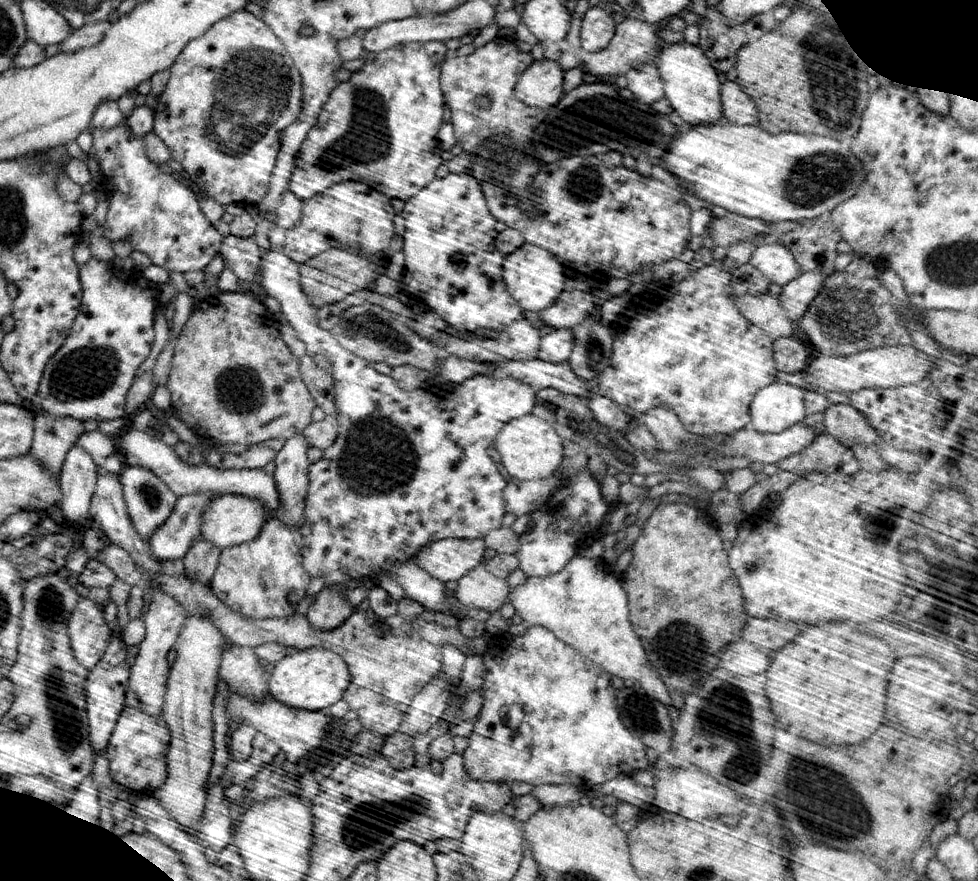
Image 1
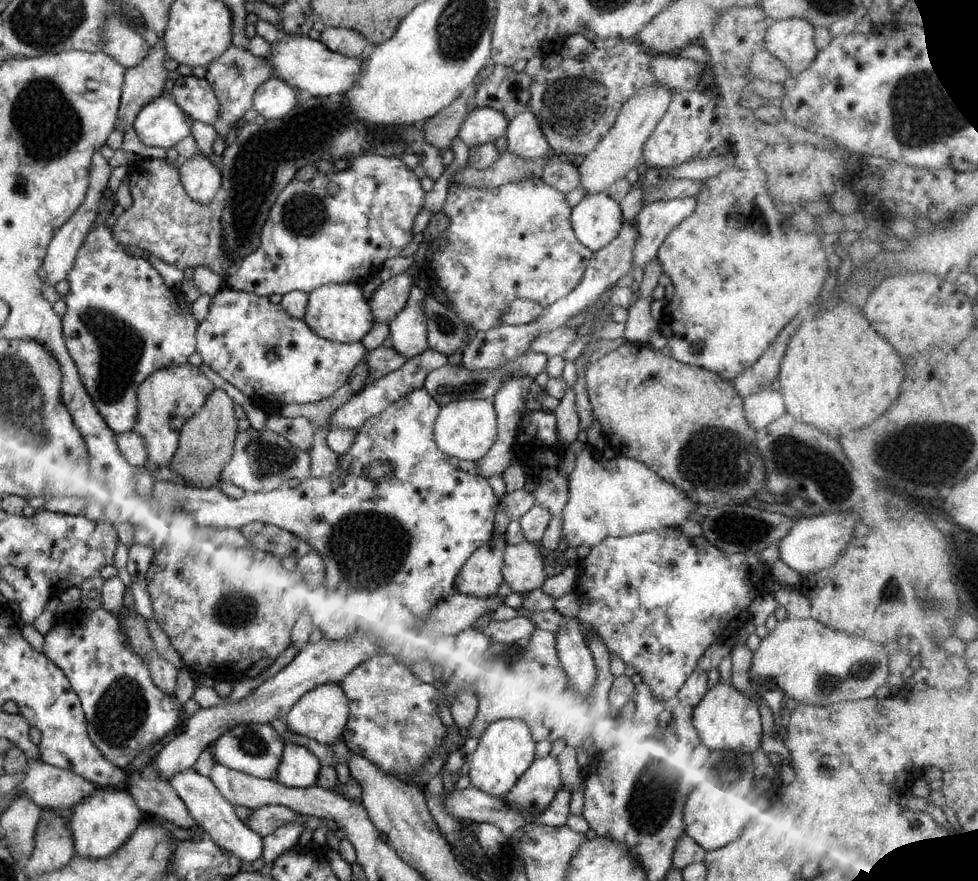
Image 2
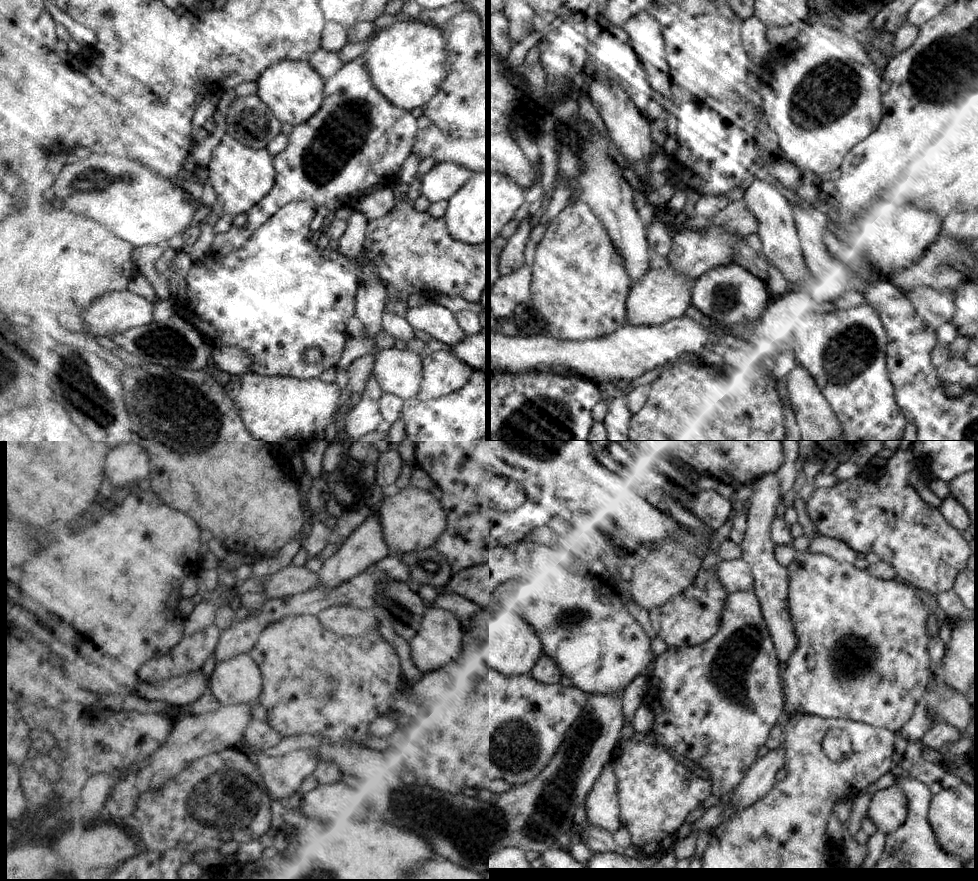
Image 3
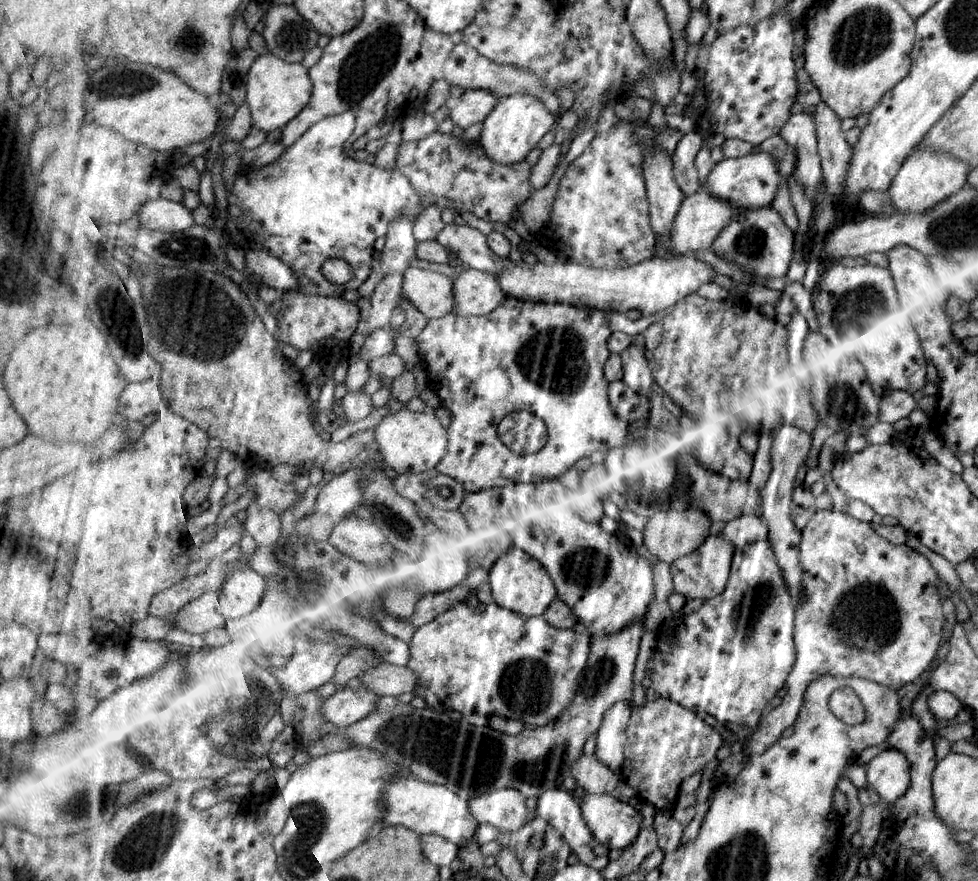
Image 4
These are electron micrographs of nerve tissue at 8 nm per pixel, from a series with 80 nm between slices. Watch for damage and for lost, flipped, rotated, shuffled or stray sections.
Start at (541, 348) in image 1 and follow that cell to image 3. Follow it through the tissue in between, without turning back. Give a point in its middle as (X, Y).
(443, 633)

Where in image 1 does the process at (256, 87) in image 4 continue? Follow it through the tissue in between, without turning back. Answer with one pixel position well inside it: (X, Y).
(490, 842)

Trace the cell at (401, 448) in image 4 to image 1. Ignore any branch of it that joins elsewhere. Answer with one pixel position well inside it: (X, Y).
(529, 448)

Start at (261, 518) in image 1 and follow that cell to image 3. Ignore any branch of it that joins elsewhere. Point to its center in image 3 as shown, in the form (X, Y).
(665, 294)

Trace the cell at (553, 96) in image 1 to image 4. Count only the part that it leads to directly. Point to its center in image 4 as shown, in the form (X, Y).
(611, 743)

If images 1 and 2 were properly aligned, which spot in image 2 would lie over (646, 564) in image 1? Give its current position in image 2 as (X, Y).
(623, 422)

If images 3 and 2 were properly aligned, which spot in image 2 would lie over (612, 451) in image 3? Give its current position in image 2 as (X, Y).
(290, 544)

